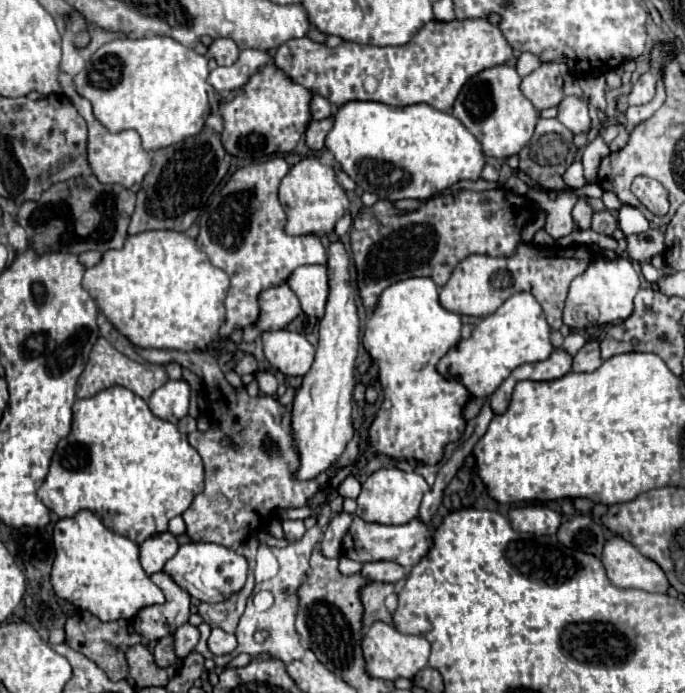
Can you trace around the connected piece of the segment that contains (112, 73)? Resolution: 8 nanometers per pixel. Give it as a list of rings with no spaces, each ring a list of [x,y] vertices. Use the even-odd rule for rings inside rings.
[[[170,37],[114,39],[104,43],[74,77],[78,93],[92,103],[96,119],[110,131],[138,131],[146,151],[162,149],[196,135],[210,113],[208,59]]]

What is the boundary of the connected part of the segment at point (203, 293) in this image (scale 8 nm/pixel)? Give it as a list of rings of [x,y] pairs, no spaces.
[[[144,231],[130,235],[122,249],[106,251],[98,265],[86,269],[82,287],[130,343],[154,349],[196,351],[218,337],[230,279],[184,233]]]

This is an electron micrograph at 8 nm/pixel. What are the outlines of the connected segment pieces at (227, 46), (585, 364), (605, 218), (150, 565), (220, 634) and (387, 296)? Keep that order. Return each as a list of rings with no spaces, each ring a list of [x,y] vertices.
[[[216,39],[210,47],[208,47],[208,55],[216,59],[218,65],[232,65],[238,59],[238,47],[232,39]]]
[[[592,341],[592,343],[586,343],[574,355],[572,371],[594,371],[594,369],[600,367],[600,363],[602,363],[602,359],[600,359],[600,345],[596,341]]]
[[[594,211],[592,215],[592,231],[612,235],[618,227],[618,219],[610,211]]]
[[[158,533],[158,535],[152,535],[150,539],[146,539],[142,545],[140,545],[140,563],[142,563],[142,569],[152,575],[152,573],[158,573],[162,571],[164,563],[174,557],[178,551],[178,541],[172,533]]]
[[[214,627],[210,637],[208,637],[208,649],[214,653],[214,655],[228,655],[236,649],[236,637],[222,631],[220,627]]]
[[[410,277],[390,285],[378,301],[372,317],[366,323],[366,331],[362,337],[364,349],[378,361],[380,365],[380,385],[384,391],[384,401],[368,429],[368,445],[364,453],[382,453],[390,459],[416,459],[426,465],[434,465],[442,461],[444,447],[462,437],[466,429],[464,421],[464,405],[470,401],[470,393],[458,381],[444,379],[436,363],[460,341],[460,315],[446,311],[438,301],[438,287],[428,277]]]

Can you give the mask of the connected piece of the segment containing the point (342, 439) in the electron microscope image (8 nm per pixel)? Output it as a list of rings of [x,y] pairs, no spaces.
[[[342,243],[328,247],[328,269],[330,269],[330,295],[326,303],[326,315],[318,325],[318,347],[312,369],[304,375],[302,385],[294,397],[292,407],[292,435],[298,451],[298,471],[294,473],[300,481],[310,481],[320,473],[334,467],[338,457],[344,453],[348,441],[354,437],[352,425],[352,389],[356,353],[360,345],[360,321],[354,305],[354,291],[348,285],[348,255]]]

